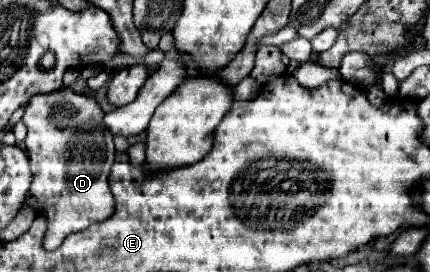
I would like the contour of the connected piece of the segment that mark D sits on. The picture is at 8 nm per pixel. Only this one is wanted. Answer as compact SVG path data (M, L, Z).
M37 94L29 100L25 114L23 114L23 124L27 126L27 138L25 138L25 152L31 164L31 196L37 200L39 212L47 218L47 232L43 238L43 248L55 250L61 246L61 242L73 234L79 232L95 222L101 222L109 218L115 212L115 200L109 190L109 170L113 166L113 156L115 156L115 146L113 146L113 136L107 130L103 122L103 112L97 106L95 98L91 96L75 96L77 104L67 104L67 126L57 126L65 114L61 108L57 108L61 98L59 94Z

